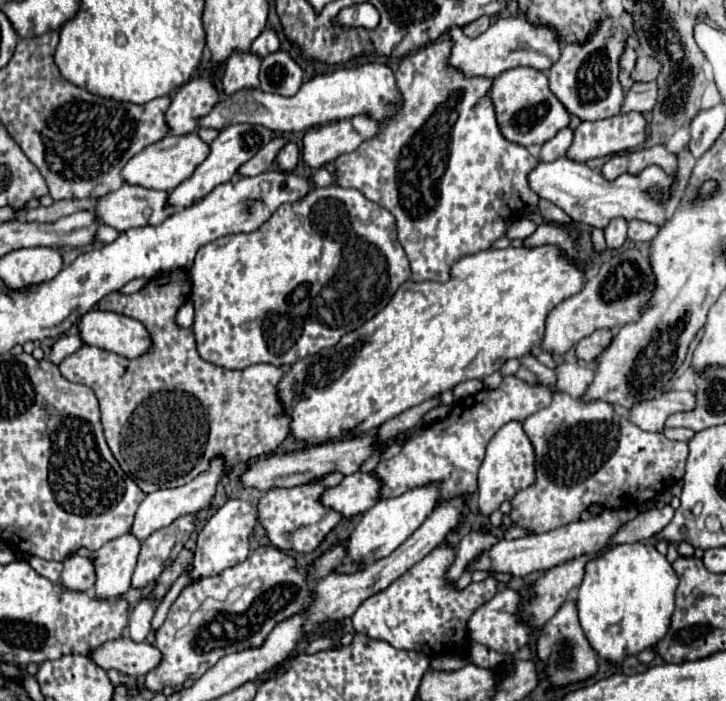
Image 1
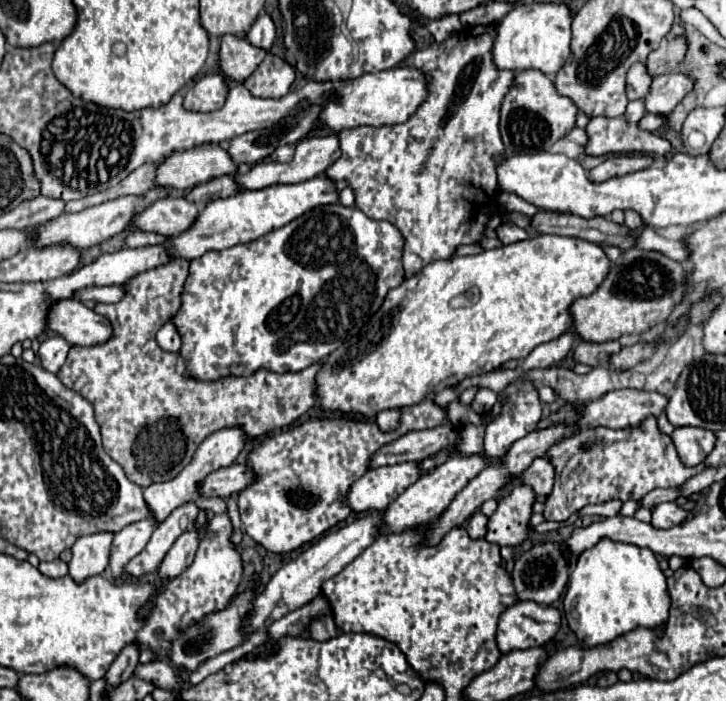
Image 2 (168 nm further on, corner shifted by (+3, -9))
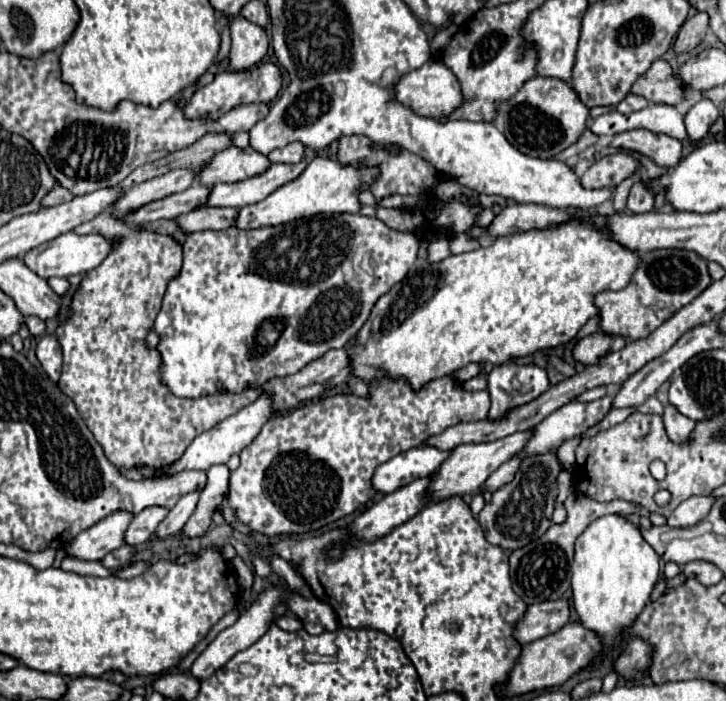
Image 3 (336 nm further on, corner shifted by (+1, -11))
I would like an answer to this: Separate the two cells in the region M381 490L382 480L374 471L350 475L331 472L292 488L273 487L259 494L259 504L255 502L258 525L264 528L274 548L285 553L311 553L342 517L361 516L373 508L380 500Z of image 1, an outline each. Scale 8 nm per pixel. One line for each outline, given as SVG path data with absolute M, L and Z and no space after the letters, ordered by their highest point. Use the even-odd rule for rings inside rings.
M357 471L355 474L344 475L339 485L328 488L321 495L321 502L336 509L342 517L356 517L379 502L381 490L382 480L376 472Z
M331 472L292 488L273 487L259 494L259 504L255 502L257 521L258 525L264 528L270 545L285 553L311 553L320 546L330 530L342 520L340 512L322 504L321 495L324 495L328 488L339 485L343 479L344 474Z

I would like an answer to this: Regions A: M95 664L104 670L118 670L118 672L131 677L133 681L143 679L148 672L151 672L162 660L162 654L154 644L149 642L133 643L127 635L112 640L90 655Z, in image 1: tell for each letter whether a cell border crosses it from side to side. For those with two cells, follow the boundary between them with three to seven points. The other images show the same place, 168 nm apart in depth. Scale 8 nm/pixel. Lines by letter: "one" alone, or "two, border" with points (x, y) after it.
A: one

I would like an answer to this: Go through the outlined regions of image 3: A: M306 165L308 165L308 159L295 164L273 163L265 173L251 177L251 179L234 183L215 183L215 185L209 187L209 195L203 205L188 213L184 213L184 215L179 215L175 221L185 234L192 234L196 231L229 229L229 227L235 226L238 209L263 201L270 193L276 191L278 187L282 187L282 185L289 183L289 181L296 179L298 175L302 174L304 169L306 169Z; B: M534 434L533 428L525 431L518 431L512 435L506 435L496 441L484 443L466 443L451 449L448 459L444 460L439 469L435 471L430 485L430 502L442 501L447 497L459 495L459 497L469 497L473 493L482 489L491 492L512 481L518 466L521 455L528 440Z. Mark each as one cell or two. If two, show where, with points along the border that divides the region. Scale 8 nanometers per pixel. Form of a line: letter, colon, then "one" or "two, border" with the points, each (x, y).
A: two, border (199, 208), (204, 206), (234, 206), (237, 209)
B: two, border (520, 455), (506, 460), (482, 484), (483, 488)

